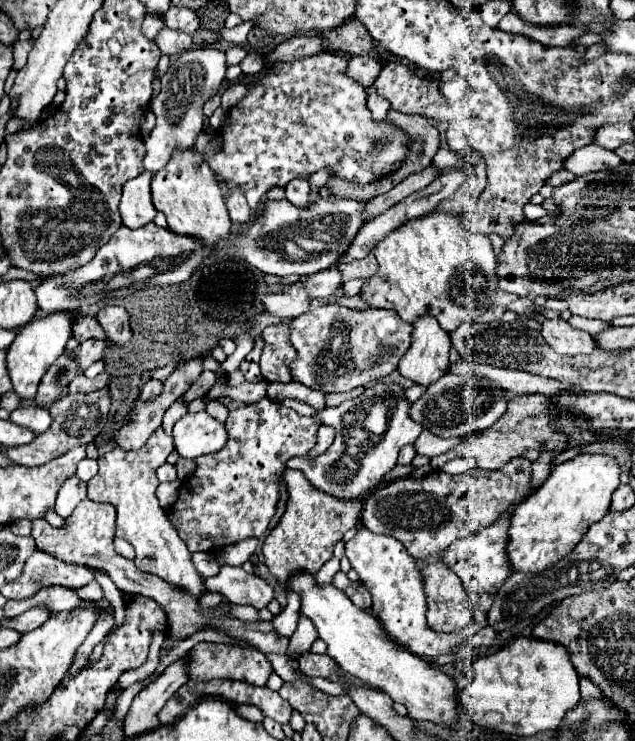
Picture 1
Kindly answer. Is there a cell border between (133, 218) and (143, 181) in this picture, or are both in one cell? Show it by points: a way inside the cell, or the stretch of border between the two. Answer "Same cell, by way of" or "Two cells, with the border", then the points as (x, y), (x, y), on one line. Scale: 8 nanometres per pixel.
Same cell, by way of (133, 191)

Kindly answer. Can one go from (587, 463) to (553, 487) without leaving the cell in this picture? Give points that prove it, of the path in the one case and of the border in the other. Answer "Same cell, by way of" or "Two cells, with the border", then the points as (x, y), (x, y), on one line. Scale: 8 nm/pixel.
Same cell, by way of (569, 470)

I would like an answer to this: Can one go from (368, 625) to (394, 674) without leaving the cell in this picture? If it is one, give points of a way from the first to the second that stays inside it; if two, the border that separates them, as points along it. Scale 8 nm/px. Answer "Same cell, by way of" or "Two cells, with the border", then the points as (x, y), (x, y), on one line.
Same cell, by way of (394, 669)

